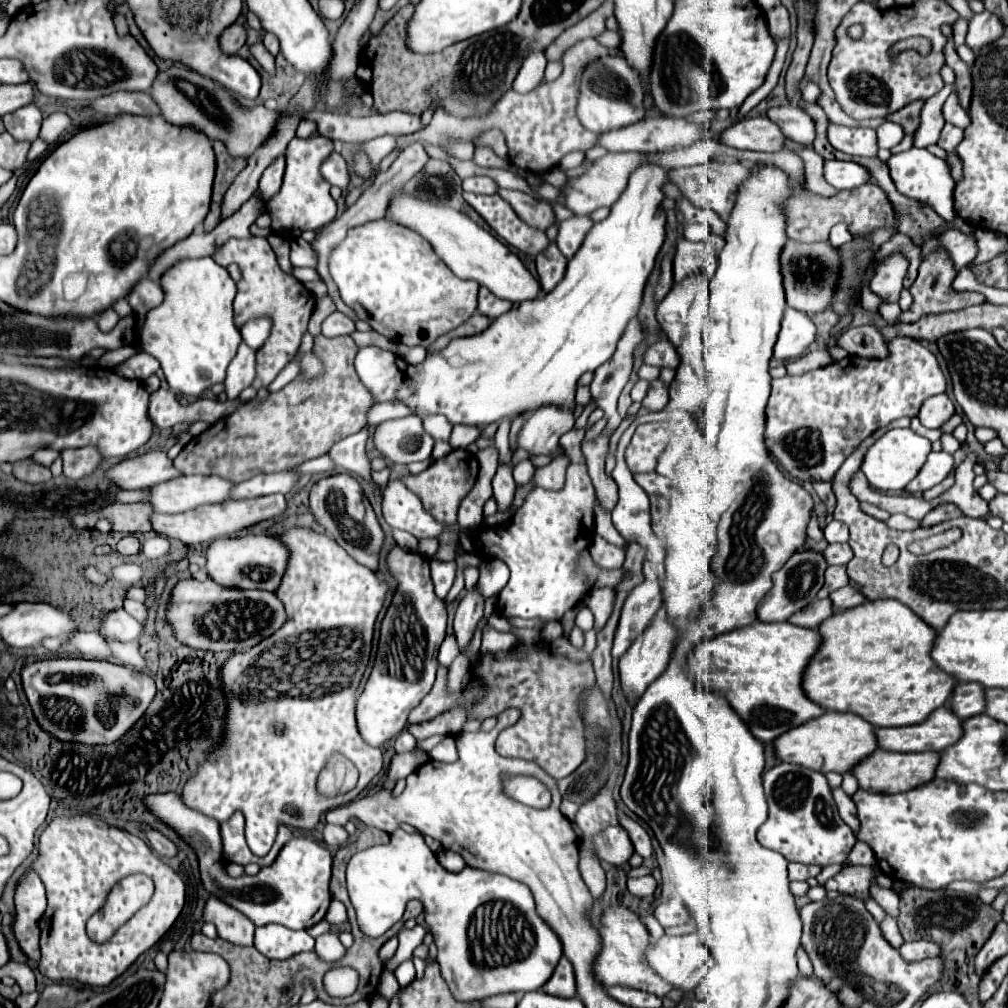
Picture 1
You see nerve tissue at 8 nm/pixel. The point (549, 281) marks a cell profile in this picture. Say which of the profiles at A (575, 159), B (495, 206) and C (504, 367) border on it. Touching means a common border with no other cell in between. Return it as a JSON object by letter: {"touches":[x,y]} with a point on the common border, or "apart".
{"A":"apart","B":{"touches":[543,250]},"C":{"touches":[560,281]}}

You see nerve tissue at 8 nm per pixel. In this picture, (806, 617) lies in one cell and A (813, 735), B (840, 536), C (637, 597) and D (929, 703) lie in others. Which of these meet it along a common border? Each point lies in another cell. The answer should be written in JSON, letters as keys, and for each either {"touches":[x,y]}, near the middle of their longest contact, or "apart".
{"A":"apart","B":"apart","C":"apart","D":{"touches":[825,620]}}

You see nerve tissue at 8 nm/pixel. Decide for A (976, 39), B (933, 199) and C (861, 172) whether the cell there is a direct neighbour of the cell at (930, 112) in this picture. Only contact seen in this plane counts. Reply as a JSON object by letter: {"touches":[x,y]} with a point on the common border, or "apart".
{"A":"apart","B":{"touches":[919,147]},"C":"apart"}

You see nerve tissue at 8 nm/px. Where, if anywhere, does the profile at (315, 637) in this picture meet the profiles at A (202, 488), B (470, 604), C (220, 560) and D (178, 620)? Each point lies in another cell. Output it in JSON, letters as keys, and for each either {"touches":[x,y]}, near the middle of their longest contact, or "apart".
{"A":"apart","B":"apart","C":{"touches":[288,560]},"D":{"touches":[271,634]}}

